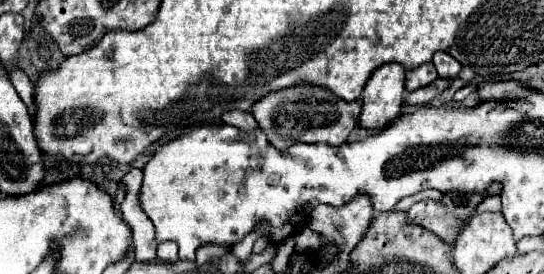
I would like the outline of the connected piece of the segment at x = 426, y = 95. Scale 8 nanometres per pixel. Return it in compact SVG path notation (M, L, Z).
M435 79L435 83L431 83L431 85L427 85L427 87L419 89L419 91L407 93L405 95L405 103L407 105L427 105L435 95L445 91L449 85L451 85L449 79Z

